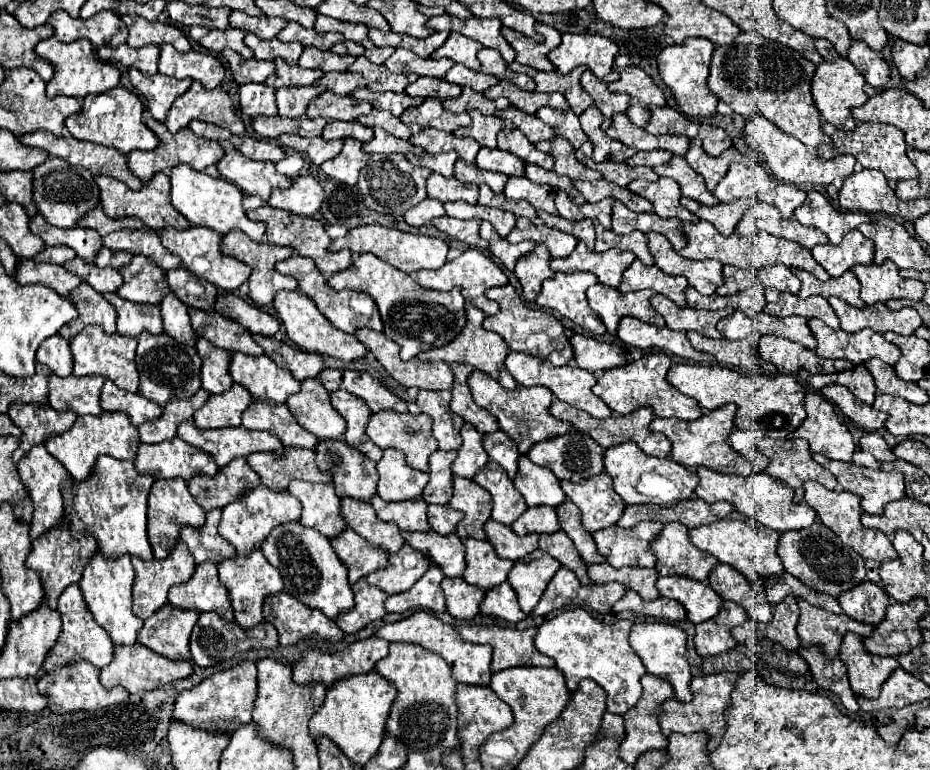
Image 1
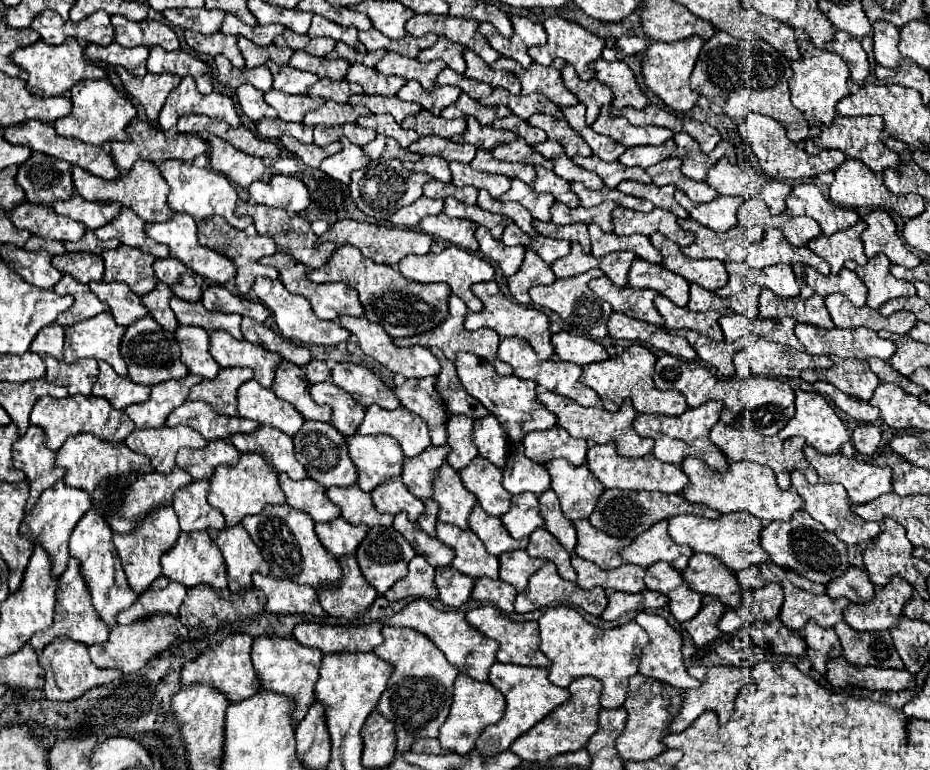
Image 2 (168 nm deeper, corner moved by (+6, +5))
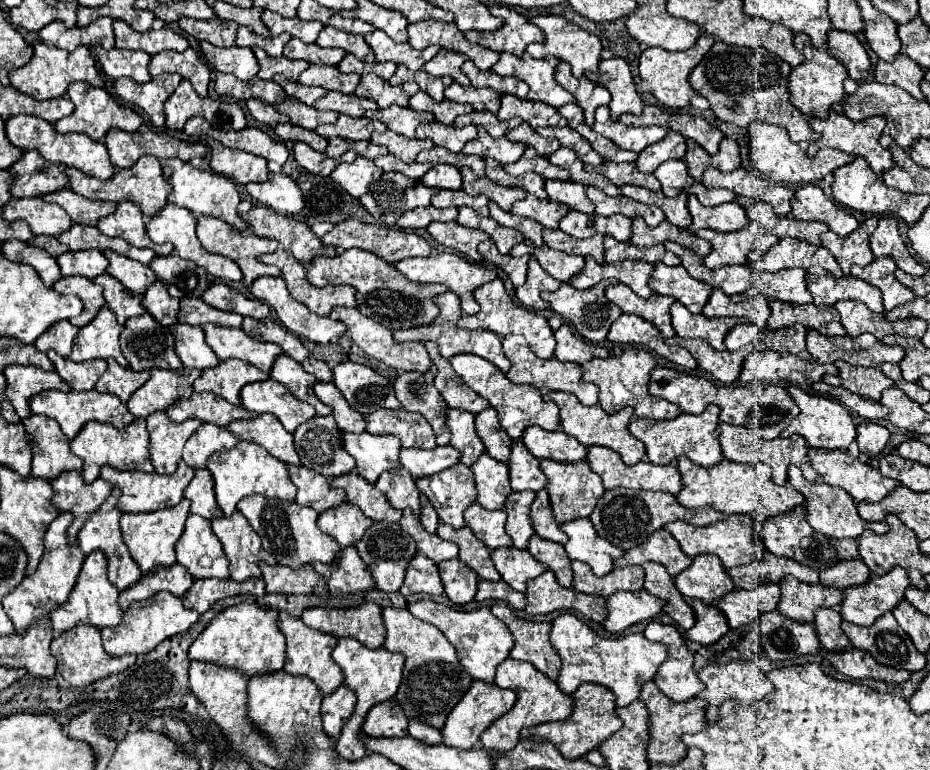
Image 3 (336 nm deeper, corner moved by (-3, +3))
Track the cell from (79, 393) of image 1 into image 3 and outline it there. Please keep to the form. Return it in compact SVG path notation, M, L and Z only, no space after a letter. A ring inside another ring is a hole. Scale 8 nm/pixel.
M48 351L46 355L54 363L56 373L72 387L72 391L78 391L78 393L94 389L94 383L106 371L106 361L96 359L96 361L74 363L74 361L66 359L66 357L60 357L56 351Z

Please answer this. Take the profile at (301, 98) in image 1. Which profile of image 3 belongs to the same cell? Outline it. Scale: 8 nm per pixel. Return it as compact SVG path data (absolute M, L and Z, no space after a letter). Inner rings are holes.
M286 99L278 103L276 109L290 117L292 125L300 125L304 129L316 129L320 123L334 123L338 115L334 111L318 111L316 107L308 107L296 99Z

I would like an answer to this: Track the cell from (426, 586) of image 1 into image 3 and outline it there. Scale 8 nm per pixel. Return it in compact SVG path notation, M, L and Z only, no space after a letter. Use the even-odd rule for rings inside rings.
M418 553L406 571L406 579L400 587L402 595L412 595L412 593L426 593L432 597L438 597L444 593L442 581L438 577L438 567L422 553Z

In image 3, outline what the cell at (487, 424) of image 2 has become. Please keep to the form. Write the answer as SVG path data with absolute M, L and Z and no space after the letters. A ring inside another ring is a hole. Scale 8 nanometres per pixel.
M484 409L482 413L476 415L476 431L482 439L482 443L486 445L486 451L502 463L508 463L510 459L510 449L512 449L512 439L508 437L508 433L500 427L498 423L498 415L496 411Z

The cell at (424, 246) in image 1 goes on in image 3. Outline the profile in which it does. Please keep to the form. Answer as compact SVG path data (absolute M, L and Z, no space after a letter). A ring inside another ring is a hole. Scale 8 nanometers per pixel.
M348 219L348 221L338 223L330 233L326 233L322 237L322 243L332 245L332 247L340 247L340 249L358 247L358 249L364 249L364 251L370 251L370 253L382 257L384 261L388 261L392 265L406 259L406 257L428 257L432 251L430 243L416 233L408 233L402 229L390 229L390 227L382 227L382 225L364 225L362 221L356 221L356 219Z

